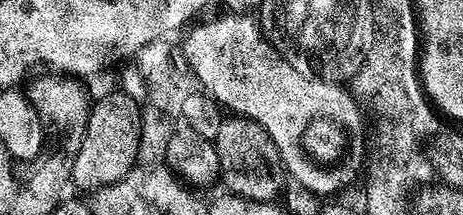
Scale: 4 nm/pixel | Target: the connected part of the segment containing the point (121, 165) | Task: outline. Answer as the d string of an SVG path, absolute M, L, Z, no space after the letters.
M121 89L92 104L85 136L79 145L79 153L73 159L72 186L82 187L85 193L92 193L100 187L119 182L126 173L133 170L139 149L141 113L138 100L132 99Z

